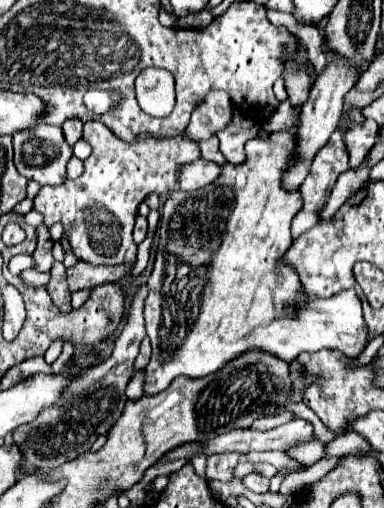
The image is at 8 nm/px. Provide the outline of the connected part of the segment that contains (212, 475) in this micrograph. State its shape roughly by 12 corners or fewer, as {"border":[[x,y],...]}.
{"border":[[212,454],[207,480],[232,480],[240,454]]}

